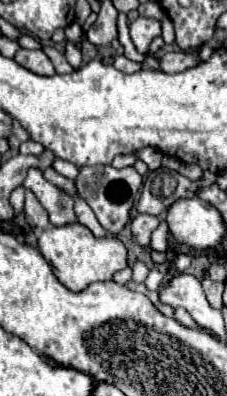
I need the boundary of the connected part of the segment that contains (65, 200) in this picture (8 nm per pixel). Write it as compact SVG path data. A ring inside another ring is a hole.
M40 168L28 170L28 178L26 178L24 186L36 194L38 202L48 212L52 226L64 226L64 224L78 222L76 212L74 212L74 196L68 194L66 190L58 188L56 184L48 182Z

